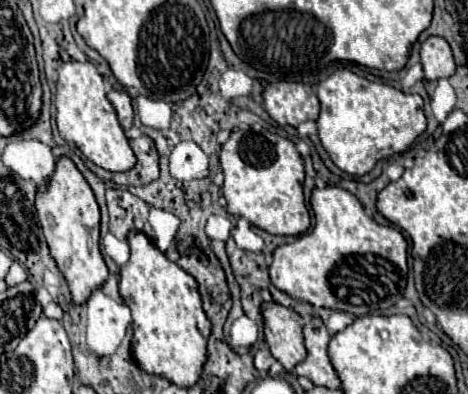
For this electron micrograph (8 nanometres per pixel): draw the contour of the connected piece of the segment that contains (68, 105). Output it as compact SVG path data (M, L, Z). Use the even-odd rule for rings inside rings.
M64 62L58 68L56 82L56 126L60 136L68 144L76 144L78 150L96 166L110 172L124 172L134 166L134 152L128 144L124 130L118 124L116 112L106 98L104 80L96 72L92 62Z

